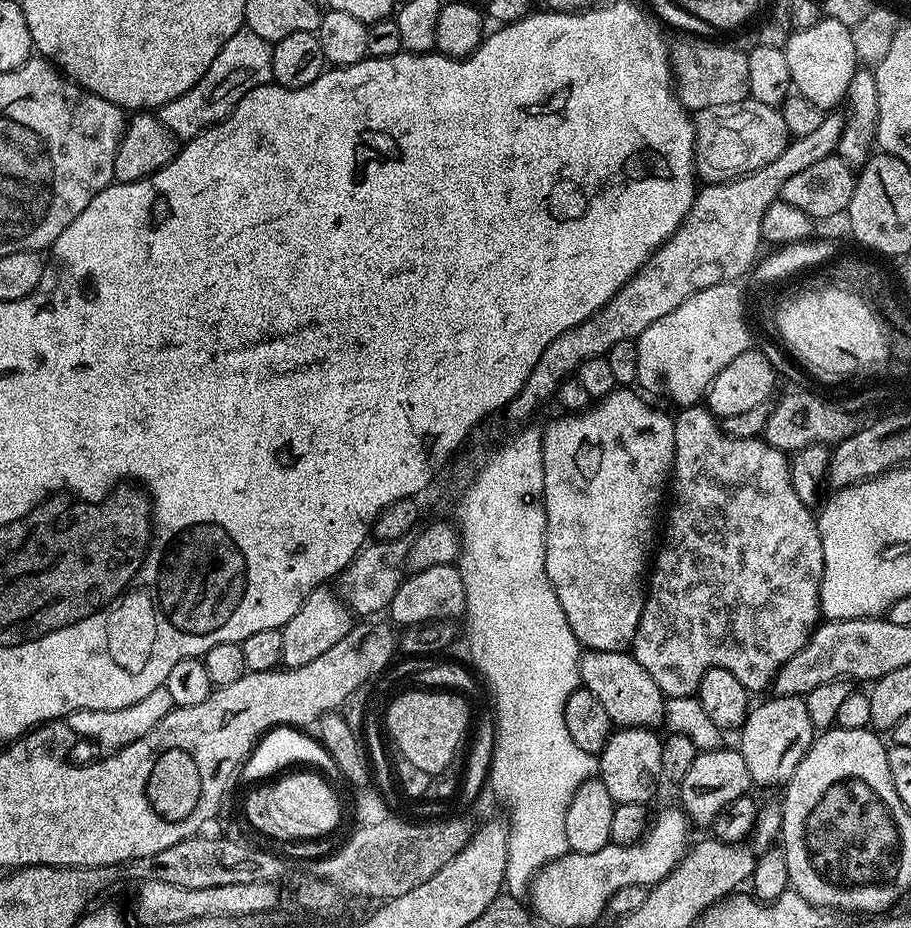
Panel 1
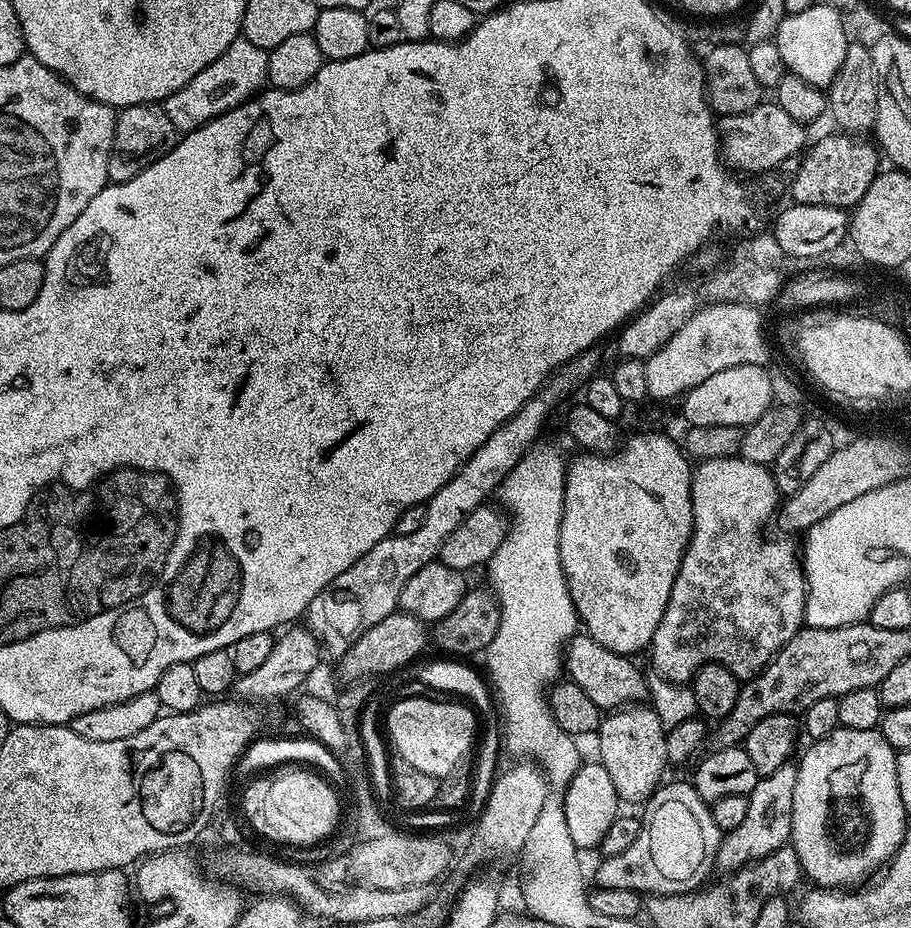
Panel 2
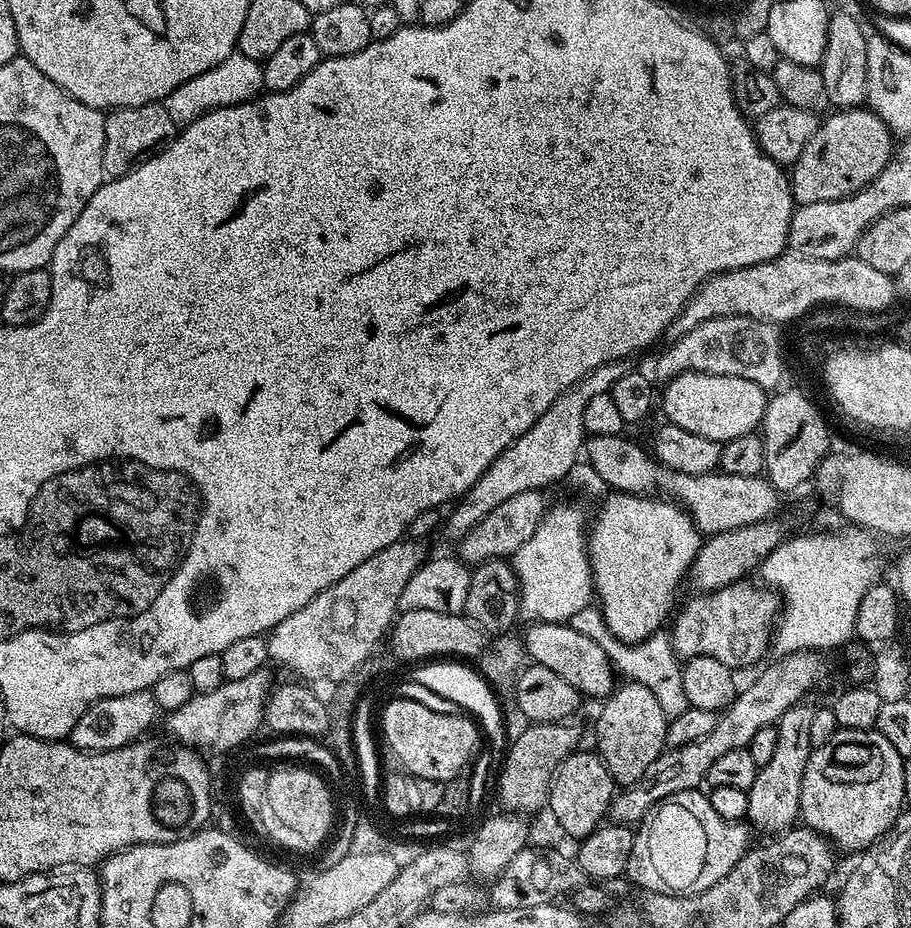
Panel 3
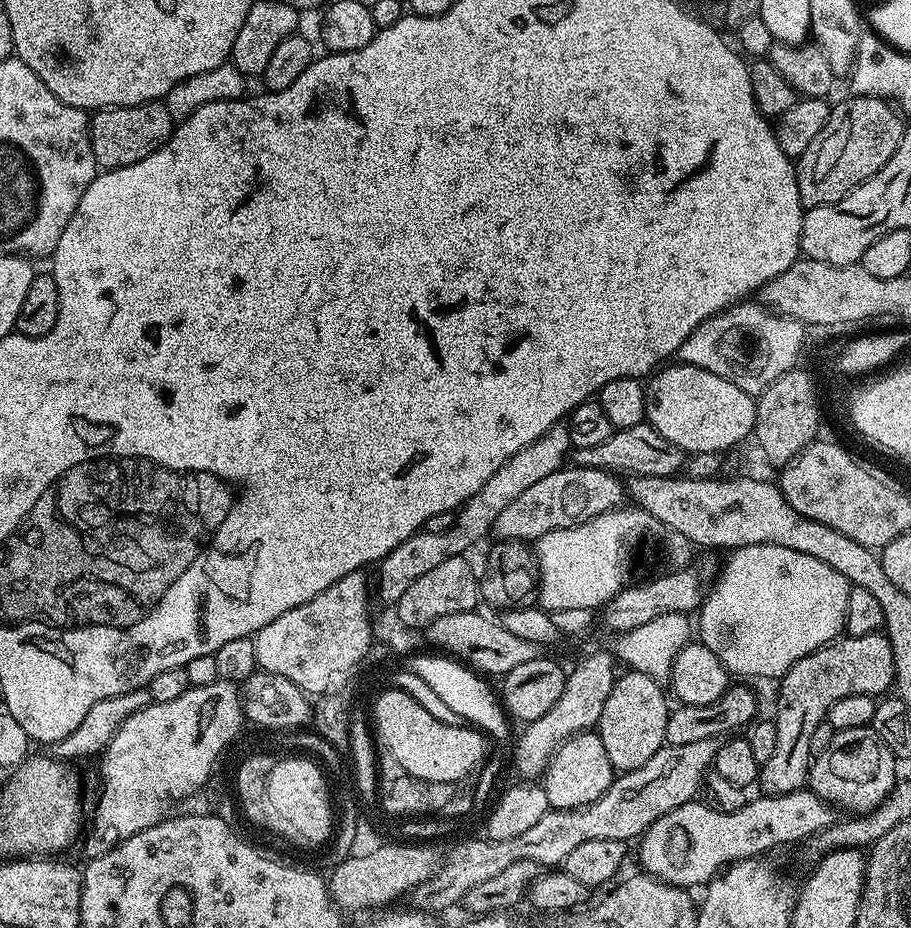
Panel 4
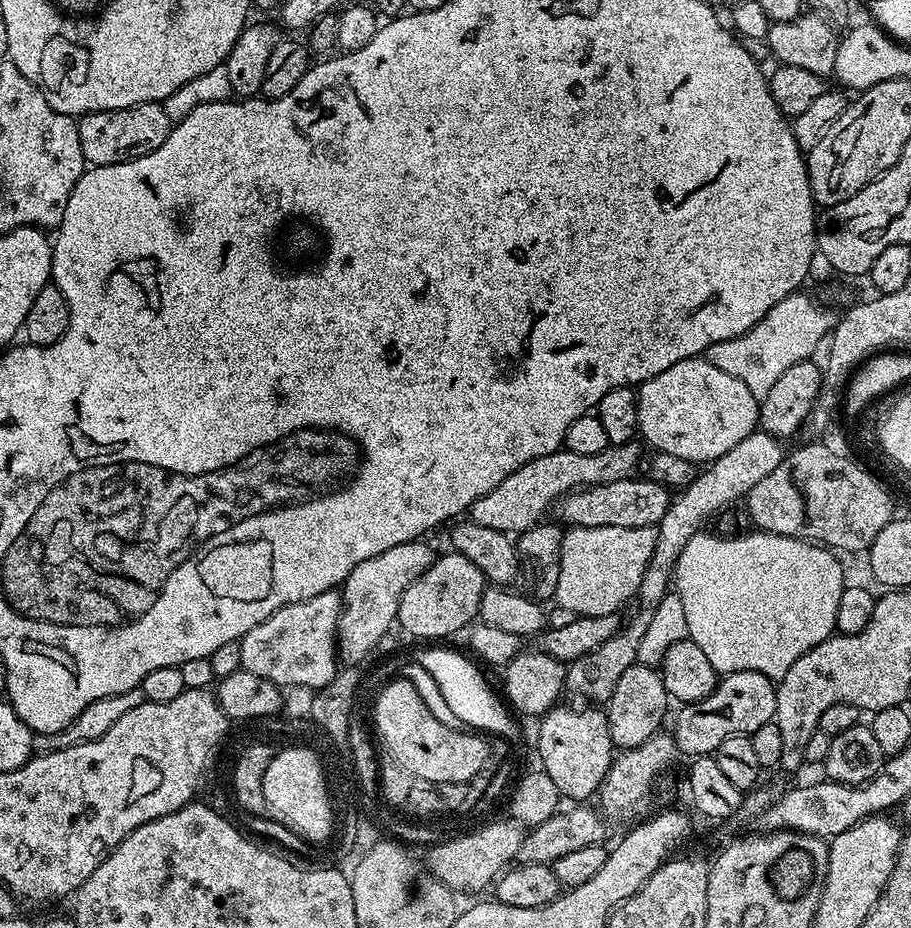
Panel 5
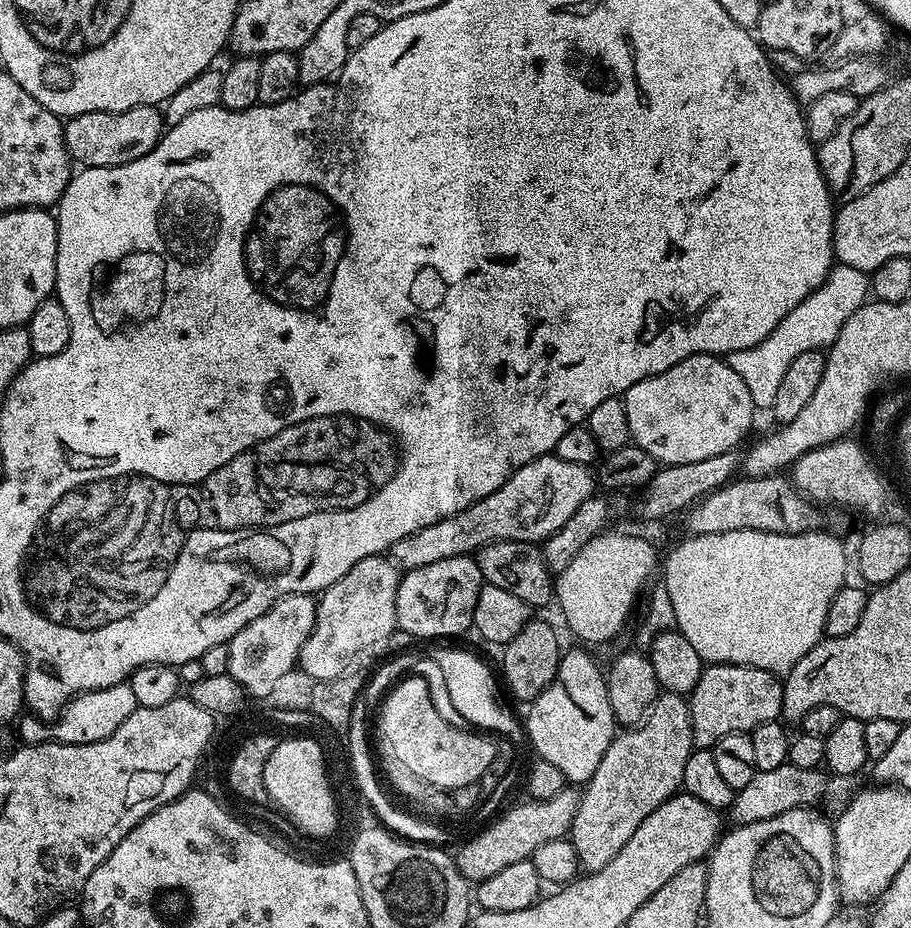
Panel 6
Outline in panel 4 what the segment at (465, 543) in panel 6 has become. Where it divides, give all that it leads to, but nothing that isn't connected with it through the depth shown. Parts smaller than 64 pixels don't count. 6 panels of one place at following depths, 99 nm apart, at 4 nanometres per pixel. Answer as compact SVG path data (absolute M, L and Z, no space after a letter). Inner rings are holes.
M645 422L638 426L615 429L610 434L610 438L606 438L606 442L601 442L599 446L575 449L571 453L570 460L573 465L582 468L601 468L604 472L623 474L628 478L675 477L685 467L686 454L681 448L674 446L674 442L666 442L666 438L658 434L658 430L654 430L651 424Z

